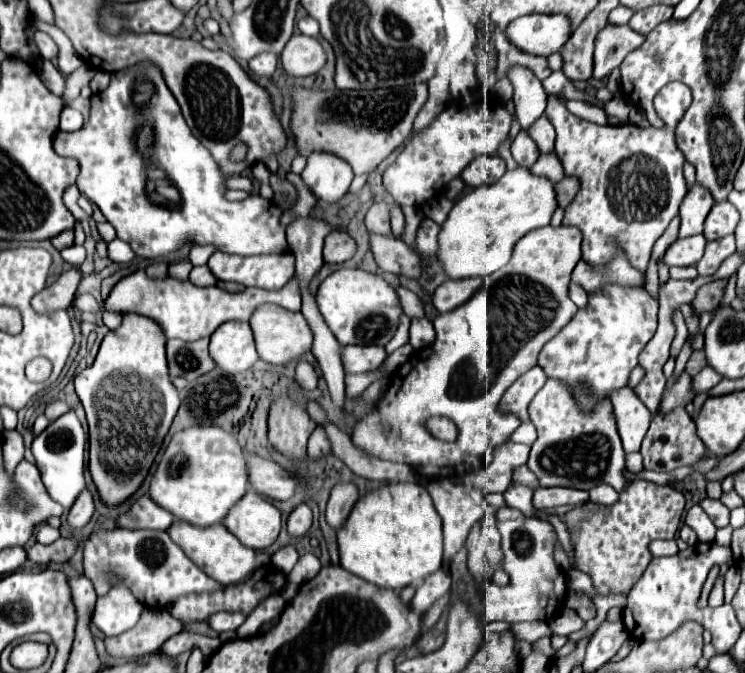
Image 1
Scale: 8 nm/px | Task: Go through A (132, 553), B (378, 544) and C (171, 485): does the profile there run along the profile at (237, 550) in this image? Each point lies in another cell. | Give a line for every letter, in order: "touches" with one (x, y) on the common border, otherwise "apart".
A: touches (192, 560)
B: apart
C: touches (196, 524)

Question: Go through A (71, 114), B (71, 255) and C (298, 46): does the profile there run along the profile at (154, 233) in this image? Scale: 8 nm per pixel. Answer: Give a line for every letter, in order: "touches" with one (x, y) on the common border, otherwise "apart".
A: touches (72, 131)
B: apart
C: apart

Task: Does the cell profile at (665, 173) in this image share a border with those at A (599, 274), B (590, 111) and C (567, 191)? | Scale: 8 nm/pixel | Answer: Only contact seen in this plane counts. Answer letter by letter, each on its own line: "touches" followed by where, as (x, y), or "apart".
A: touches (612, 256)
B: touches (583, 118)
C: touches (579, 189)

